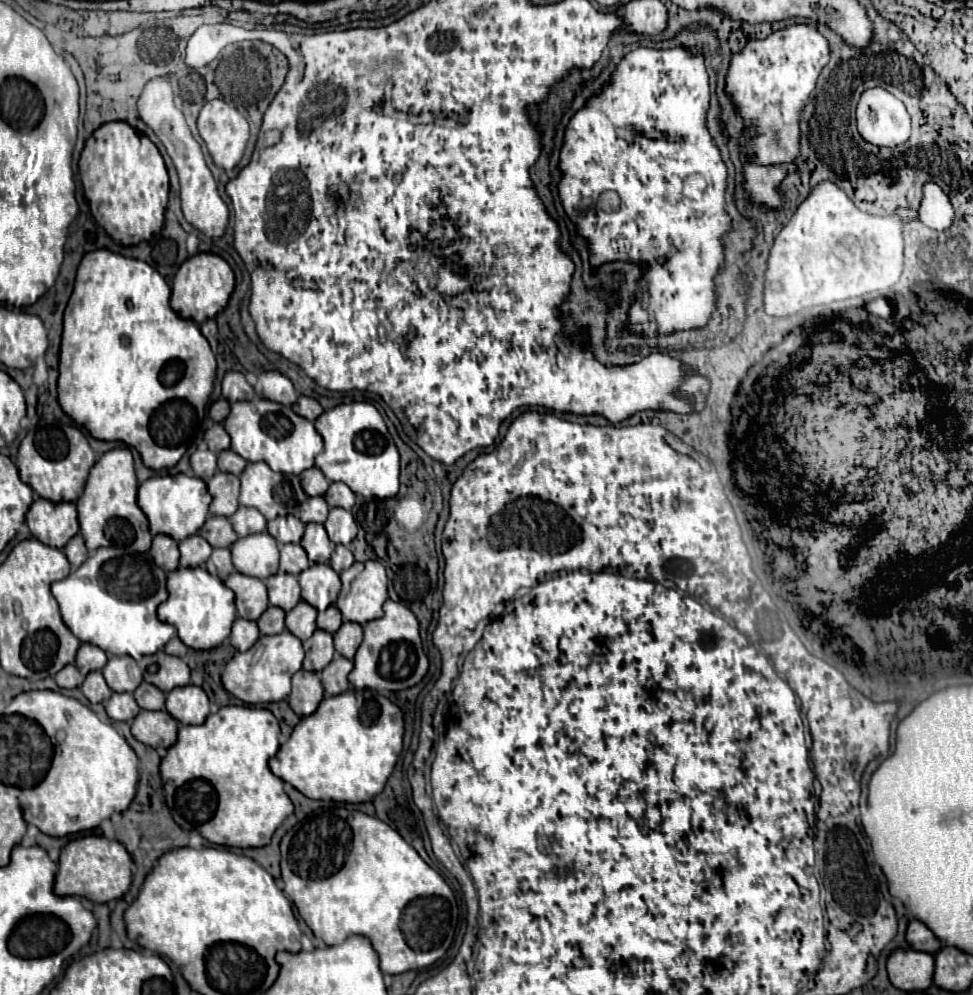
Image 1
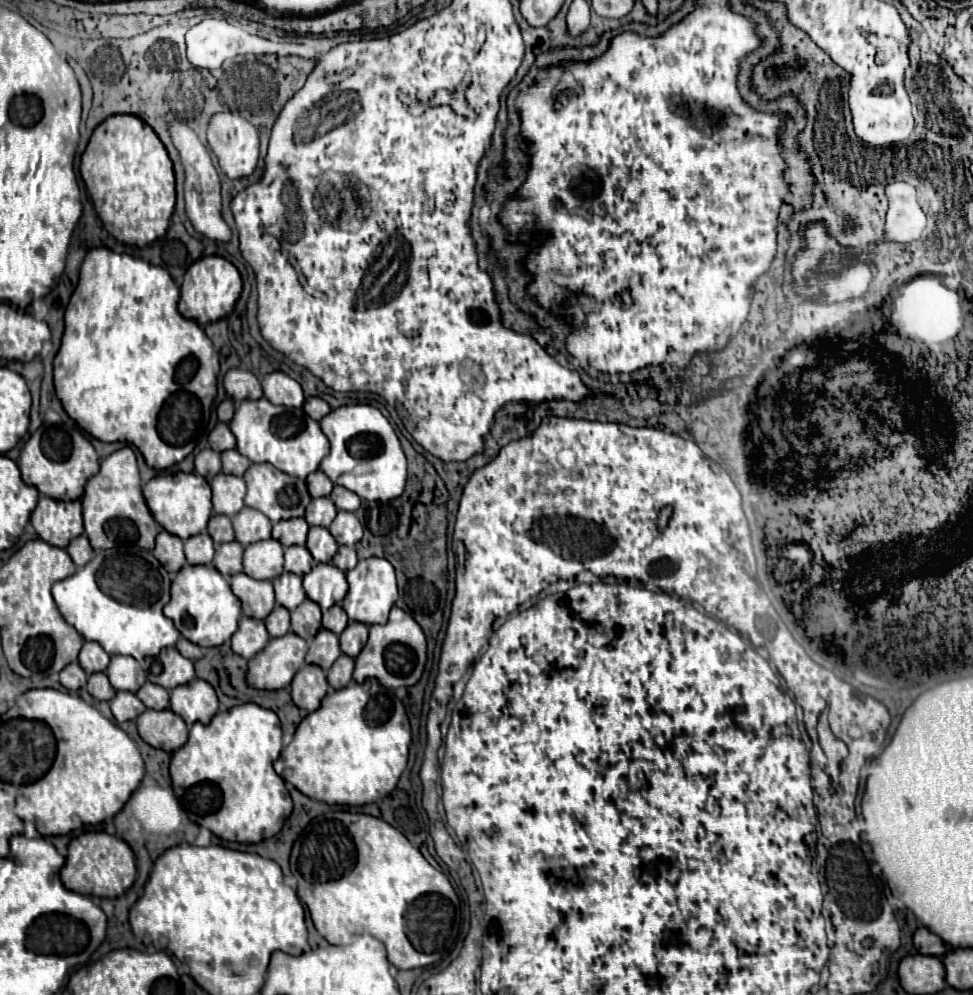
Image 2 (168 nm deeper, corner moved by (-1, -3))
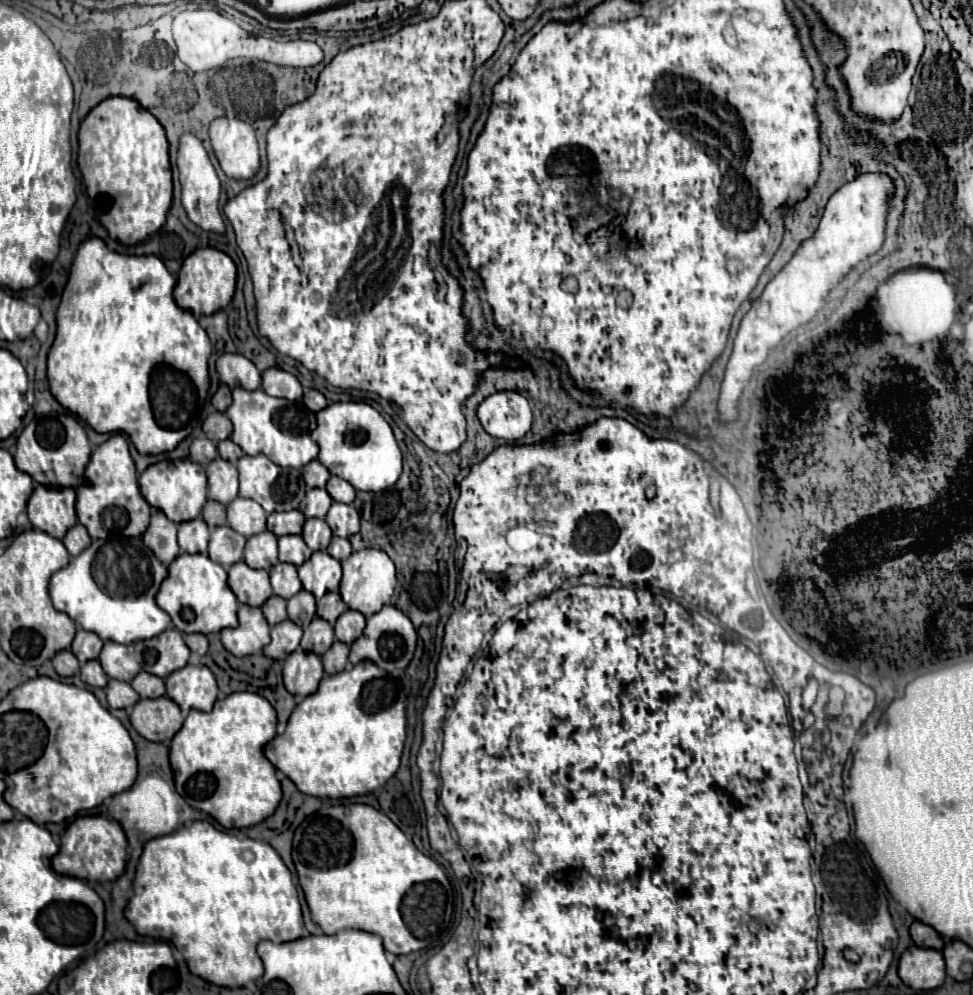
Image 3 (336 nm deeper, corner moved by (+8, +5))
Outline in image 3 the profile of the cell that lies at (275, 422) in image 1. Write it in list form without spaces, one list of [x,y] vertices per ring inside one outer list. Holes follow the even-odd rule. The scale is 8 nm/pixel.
[[[237,387],[233,389],[233,403],[225,415],[233,423],[231,441],[237,443],[247,455],[263,453],[271,461],[277,461],[277,465],[291,469],[301,469],[309,461],[317,459],[319,447],[311,439],[311,431],[315,429],[315,413],[305,409],[301,401],[271,397],[263,389],[247,391]]]

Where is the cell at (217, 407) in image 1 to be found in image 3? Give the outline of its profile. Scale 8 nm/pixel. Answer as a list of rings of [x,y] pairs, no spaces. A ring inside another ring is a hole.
[[[221,385],[217,389],[217,393],[213,395],[211,399],[211,405],[217,409],[217,411],[225,411],[229,405],[231,405],[231,389],[227,385]]]

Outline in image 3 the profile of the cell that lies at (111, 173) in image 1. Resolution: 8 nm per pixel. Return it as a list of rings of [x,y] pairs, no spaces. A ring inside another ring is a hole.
[[[109,97],[81,121],[77,163],[85,179],[89,203],[113,239],[135,245],[165,223],[173,197],[167,151],[169,143],[163,127],[133,99]]]

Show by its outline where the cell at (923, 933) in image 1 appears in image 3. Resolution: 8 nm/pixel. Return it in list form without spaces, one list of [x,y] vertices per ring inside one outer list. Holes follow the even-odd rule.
[[[913,921],[909,931],[911,931],[911,939],[913,939],[913,943],[917,947],[931,947],[931,949],[941,951],[943,945],[945,945],[943,937],[933,927],[929,927],[929,925],[921,923],[921,921]]]

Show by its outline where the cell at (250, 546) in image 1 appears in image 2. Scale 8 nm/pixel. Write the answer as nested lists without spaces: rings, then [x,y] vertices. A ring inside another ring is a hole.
[[[258,541],[244,551],[244,573],[254,579],[274,579],[284,571],[284,547],[274,541]]]

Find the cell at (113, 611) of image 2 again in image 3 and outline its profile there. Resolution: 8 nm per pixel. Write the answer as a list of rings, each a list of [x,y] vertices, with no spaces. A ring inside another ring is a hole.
[[[95,539],[67,567],[51,575],[49,595],[55,609],[67,613],[81,629],[97,633],[103,641],[131,645],[157,637],[171,627],[171,617],[155,603],[155,595],[165,577],[165,565],[161,565],[141,539]]]

